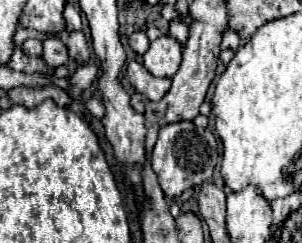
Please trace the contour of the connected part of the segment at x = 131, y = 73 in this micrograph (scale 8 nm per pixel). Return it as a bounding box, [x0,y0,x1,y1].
[126,62,170,100]

